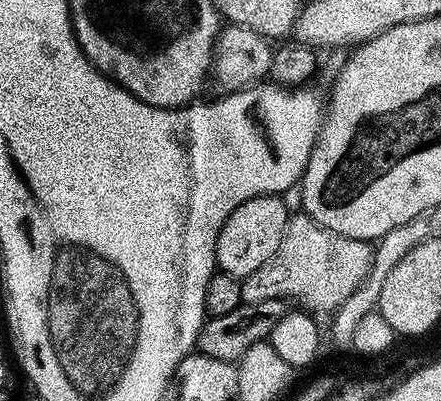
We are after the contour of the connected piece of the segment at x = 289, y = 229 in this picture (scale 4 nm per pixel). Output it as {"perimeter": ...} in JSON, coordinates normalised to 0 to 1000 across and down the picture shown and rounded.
{"perimeter":[[[660,531],[649,546],[635,618],[626,618],[626,628],[605,653],[590,658],[576,683],[546,696],[551,756],[569,763],[608,748],[669,743],[687,776],[755,786],[834,688],[848,646],[841,606],[771,589],[707,549],[701,534],[673,531]]]}

